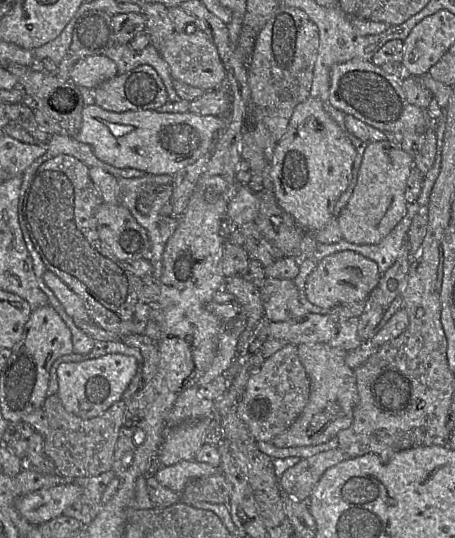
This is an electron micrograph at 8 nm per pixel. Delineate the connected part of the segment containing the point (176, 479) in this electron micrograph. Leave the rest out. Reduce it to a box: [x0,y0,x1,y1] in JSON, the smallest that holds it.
[155,460,220,494]

